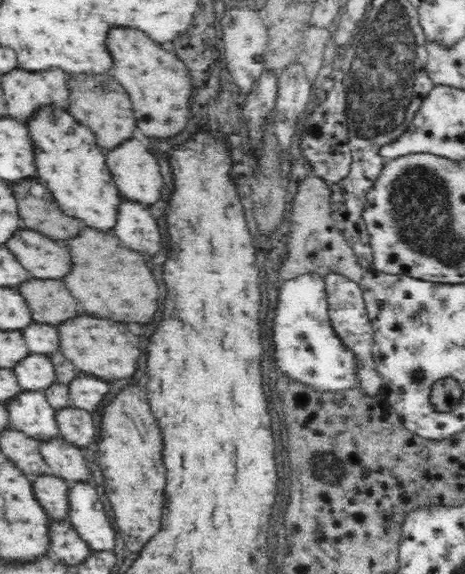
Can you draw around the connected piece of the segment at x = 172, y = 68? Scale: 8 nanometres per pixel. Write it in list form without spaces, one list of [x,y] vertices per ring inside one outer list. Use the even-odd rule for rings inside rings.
[[[112,29],[108,35],[108,49],[114,57],[114,71],[112,75],[118,79],[120,85],[130,93],[134,103],[136,117],[152,117],[152,119],[138,119],[138,125],[146,127],[146,131],[156,135],[146,135],[154,139],[170,139],[178,133],[186,131],[190,121],[190,105],[194,87],[188,67],[170,51],[162,49],[154,43],[146,33],[138,29]]]

